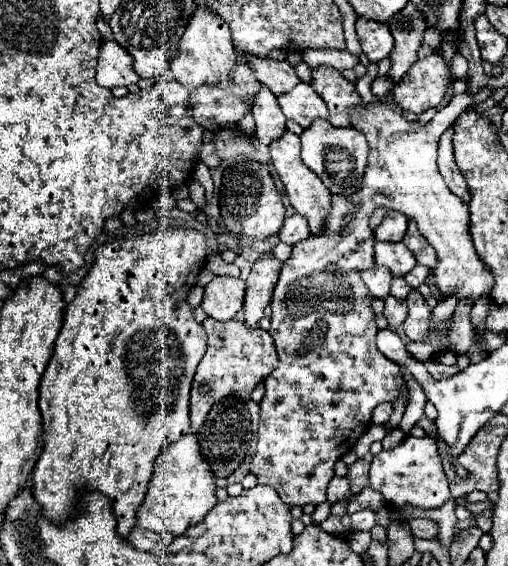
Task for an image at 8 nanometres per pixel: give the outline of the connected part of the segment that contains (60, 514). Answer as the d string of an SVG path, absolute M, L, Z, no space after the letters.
M159 228L155 232L147 232L141 236L115 238L111 242L105 242L95 248L95 262L91 266L91 270L87 272L87 276L81 280L75 300L65 310L63 328L55 340L53 356L51 356L51 360L45 368L45 374L41 378L41 384L39 384L39 410L43 416L45 446L43 446L43 452L33 470L33 494L35 494L37 502L43 506L43 512L51 522L55 520L57 524L61 524L75 512L75 500L77 500L79 492L99 490L113 504L113 512L117 516L117 532L127 538L131 528L135 526L135 514L145 498L147 484L153 474L157 456L161 454L161 450L167 444L171 444L171 442L179 440L183 434L191 432L189 390L191 390L195 368L207 350L207 334L203 332L203 326L199 322L195 322L193 308L187 304L187 294L197 284L197 276L205 266L205 258L207 258L205 234L201 234L199 230L185 230L185 228Z

